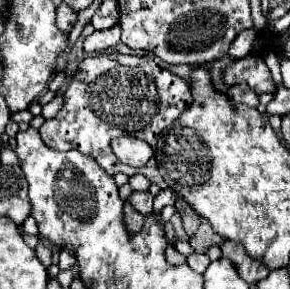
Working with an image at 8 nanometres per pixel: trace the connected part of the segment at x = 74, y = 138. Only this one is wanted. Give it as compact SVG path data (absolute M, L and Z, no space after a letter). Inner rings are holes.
M107 52L89 56L79 64L77 74L65 90L61 112L55 118L45 120L39 132L45 144L55 150L75 148L95 158L109 176L125 170L125 174L131 176L131 168L125 168L111 152L111 138L135 136L155 146L159 134L173 124L189 104L189 84L177 74L159 68L153 58Z

